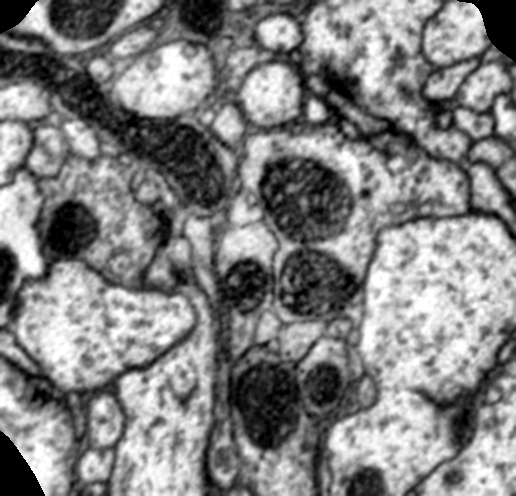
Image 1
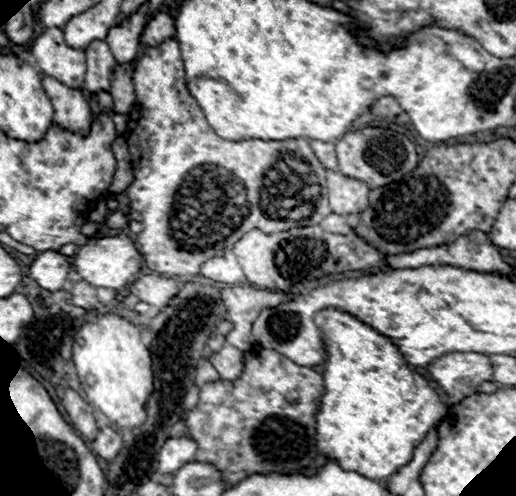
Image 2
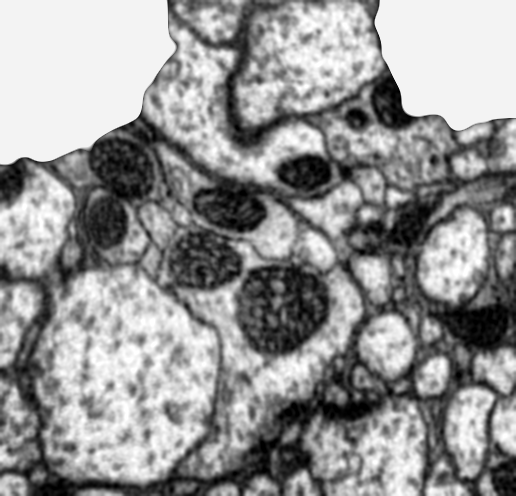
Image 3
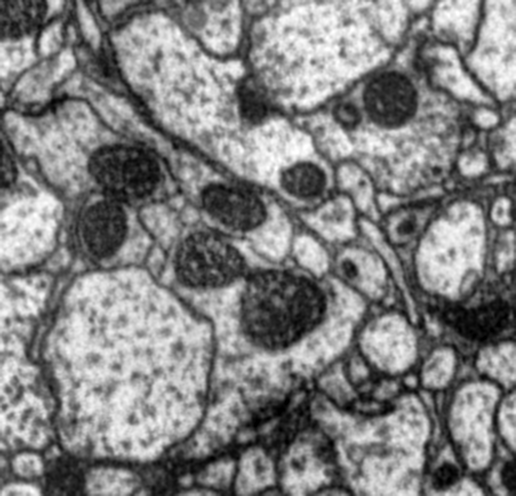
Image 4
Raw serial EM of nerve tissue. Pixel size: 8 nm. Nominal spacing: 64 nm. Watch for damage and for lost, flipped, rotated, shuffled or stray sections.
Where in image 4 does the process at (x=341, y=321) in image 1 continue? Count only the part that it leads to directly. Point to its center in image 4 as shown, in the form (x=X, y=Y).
(x=156, y=259)

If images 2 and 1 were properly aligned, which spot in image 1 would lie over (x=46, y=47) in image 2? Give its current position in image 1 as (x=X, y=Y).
(x=495, y=72)

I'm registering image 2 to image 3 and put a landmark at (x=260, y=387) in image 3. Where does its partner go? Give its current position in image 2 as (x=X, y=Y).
(x=173, y=151)

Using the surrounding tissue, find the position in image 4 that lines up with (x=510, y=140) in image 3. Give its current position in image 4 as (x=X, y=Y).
(x=508, y=136)

